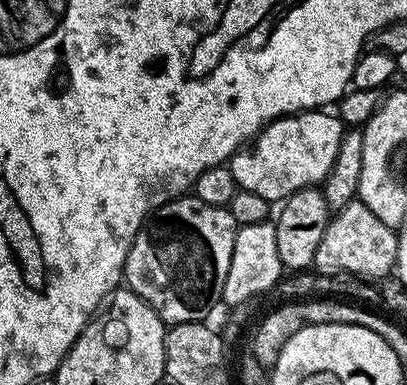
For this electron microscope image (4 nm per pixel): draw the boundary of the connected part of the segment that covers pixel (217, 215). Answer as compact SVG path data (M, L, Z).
M184 194L178 200L170 200L167 204L162 204L156 208L150 216L143 222L143 228L135 235L133 246L127 255L127 261L123 267L123 280L126 287L131 291L136 292L145 303L158 314L164 325L170 326L173 324L198 324L208 319L207 315L215 308L215 303L218 305L223 299L223 287L225 286L225 274L229 274L229 258L233 258L233 242L235 235L240 225L236 224L233 214L228 208L221 206L209 206L209 202L201 202L201 198L197 198L194 194Z

